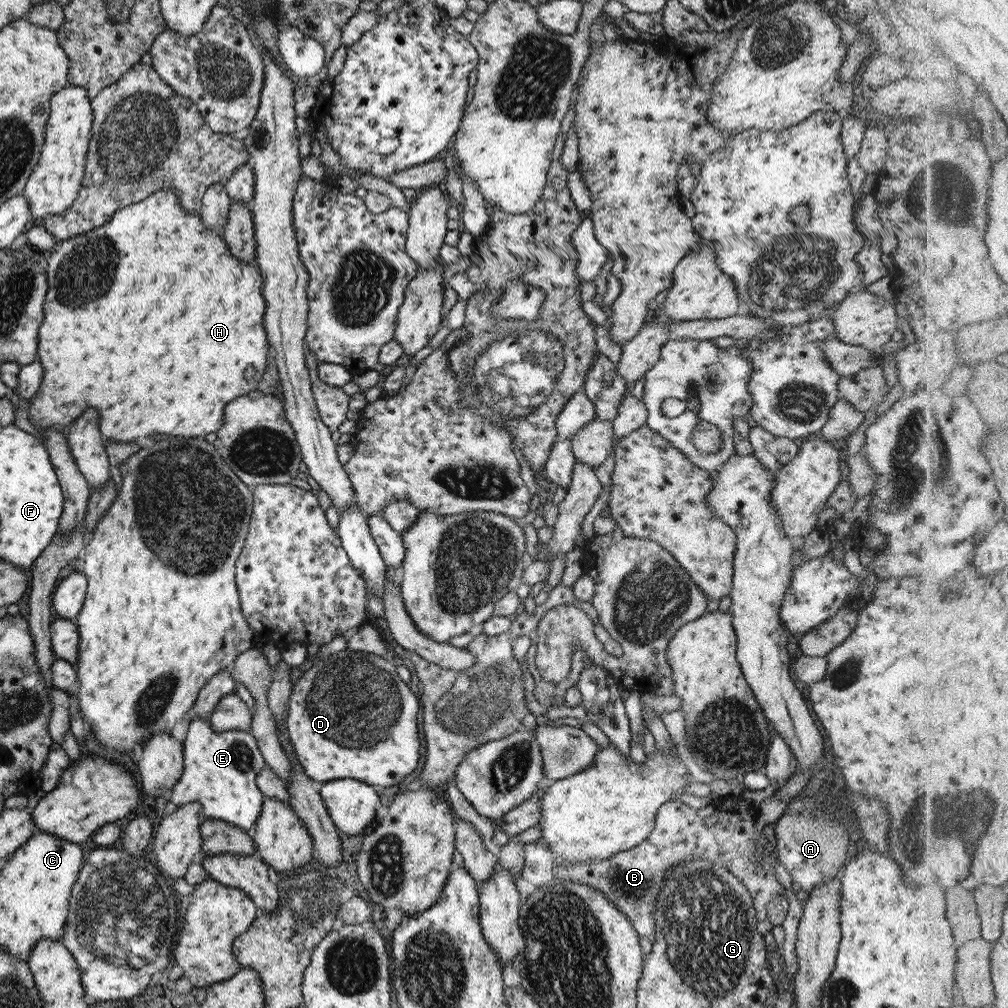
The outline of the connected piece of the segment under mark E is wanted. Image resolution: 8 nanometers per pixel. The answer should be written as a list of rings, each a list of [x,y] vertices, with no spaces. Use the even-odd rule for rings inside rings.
[[[193,717],[188,722],[182,747],[182,773],[166,794],[166,809],[195,801],[200,804],[204,820],[223,820],[250,834],[265,798],[256,785],[256,776],[265,764],[254,736],[239,729],[215,732],[207,718]]]

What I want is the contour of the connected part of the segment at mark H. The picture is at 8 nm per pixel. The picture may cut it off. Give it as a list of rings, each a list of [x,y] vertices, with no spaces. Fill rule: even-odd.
[[[163,189],[162,191],[155,191],[150,195],[147,195],[139,202],[124,205],[123,208],[116,210],[106,223],[103,223],[97,228],[92,228],[90,231],[84,232],[83,234],[59,241],[57,250],[51,251],[49,253],[49,257],[46,259],[46,267],[44,268],[47,288],[42,304],[43,318],[41,319],[41,324],[38,328],[36,346],[36,361],[41,364],[42,378],[37,392],[33,397],[26,401],[28,420],[35,426],[35,428],[48,429],[49,427],[57,427],[58,429],[65,430],[69,422],[73,422],[75,418],[79,418],[79,414],[81,414],[81,408],[93,406],[93,408],[97,408],[97,410],[99,410],[99,432],[101,432],[101,436],[105,438],[105,442],[107,442],[107,440],[117,440],[117,442],[133,442],[133,440],[135,440],[135,438],[139,438],[139,436],[151,436],[151,434],[203,437],[205,434],[209,434],[209,432],[213,431],[215,432],[221,428],[221,425],[223,424],[223,406],[225,406],[227,402],[231,402],[231,400],[234,398],[243,396],[248,392],[254,392],[255,390],[258,390],[257,385],[259,385],[259,380],[264,375],[264,361],[267,351],[269,350],[269,345],[267,344],[266,334],[263,328],[263,317],[266,300],[261,294],[261,289],[262,284],[264,283],[264,279],[255,266],[237,260],[231,254],[231,252],[228,251],[228,246],[222,239],[221,234],[219,234],[215,229],[206,229],[203,226],[199,212],[185,212],[184,208],[180,205],[180,198],[176,195],[176,191],[177,190],[175,189]]]

